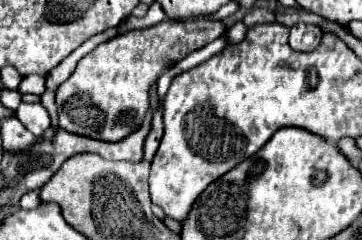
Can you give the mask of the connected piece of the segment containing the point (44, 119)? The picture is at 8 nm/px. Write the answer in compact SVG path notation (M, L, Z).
M20 104L16 118L36 136L44 136L50 128L50 116L42 104Z

